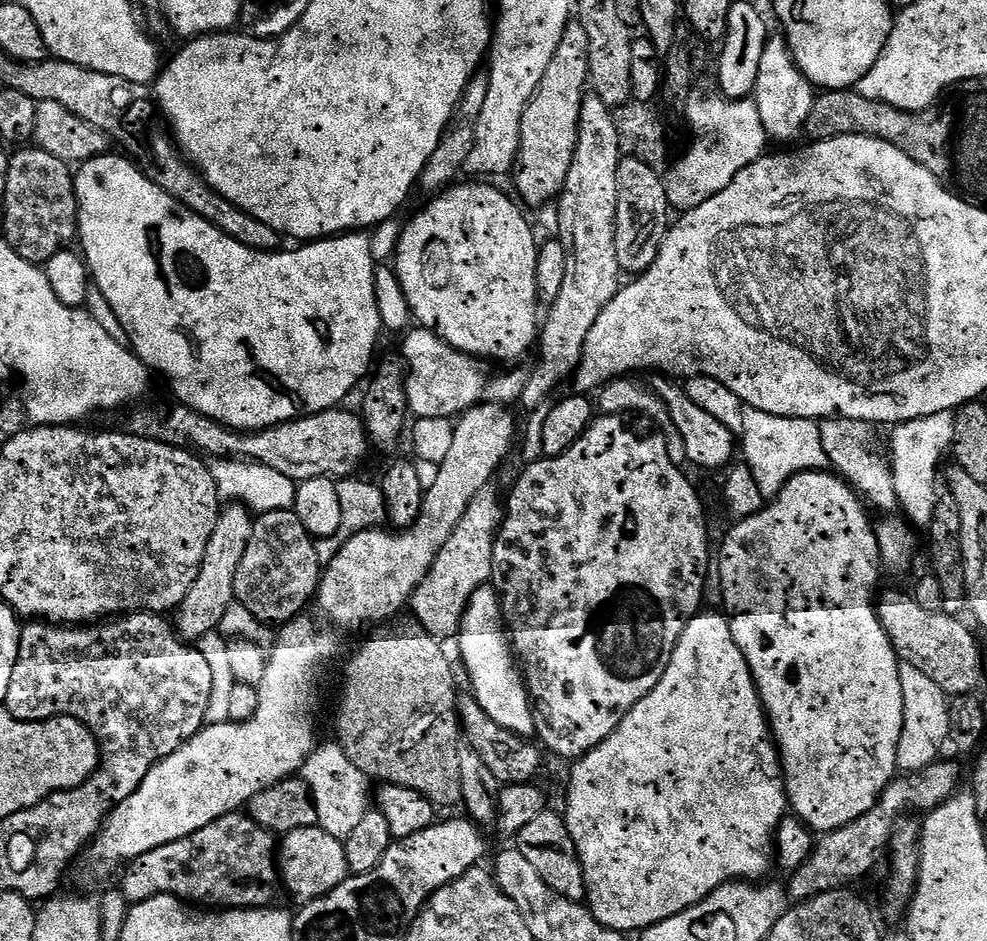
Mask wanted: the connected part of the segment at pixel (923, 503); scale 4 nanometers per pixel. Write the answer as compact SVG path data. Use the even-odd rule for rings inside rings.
M950 411L941 414L923 416L897 425L891 432L892 440L888 442L891 468L895 490L893 495L902 504L907 516L922 528L929 527L936 508L939 486L936 486L938 460L951 449L954 440L956 415Z

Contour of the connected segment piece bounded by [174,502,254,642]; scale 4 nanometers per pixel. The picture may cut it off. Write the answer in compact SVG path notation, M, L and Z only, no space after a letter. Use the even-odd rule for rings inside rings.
M232 502L221 507L214 534L210 534L210 542L206 542L206 554L202 558L198 578L194 578L190 594L186 594L175 613L177 616L174 627L181 640L198 642L206 634L219 629L222 614L226 614L226 610L236 599L234 574L238 574L238 562L242 562L242 554L246 554L246 545L250 543L253 519L253 513L243 504Z

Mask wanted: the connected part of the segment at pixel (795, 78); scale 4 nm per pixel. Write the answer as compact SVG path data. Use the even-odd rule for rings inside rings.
M773 35L762 54L762 66L758 68L754 93L758 116L762 118L769 141L792 140L799 132L803 133L807 129L810 110L816 98L813 84L802 74L796 59L792 57L792 51L788 49L788 41L783 35Z

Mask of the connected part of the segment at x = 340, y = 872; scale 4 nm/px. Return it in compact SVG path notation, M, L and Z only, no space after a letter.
M319 826L289 832L283 837L278 848L278 871L282 877L283 887L288 887L289 894L300 900L301 905L319 900L350 875L344 841L326 834L326 830Z

